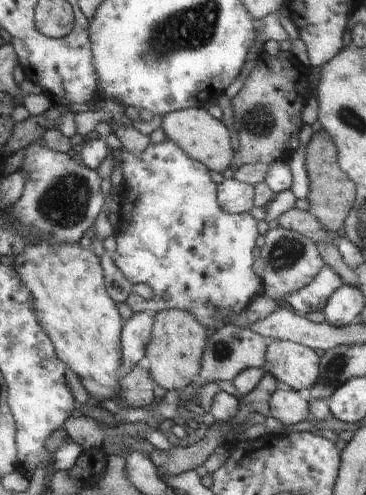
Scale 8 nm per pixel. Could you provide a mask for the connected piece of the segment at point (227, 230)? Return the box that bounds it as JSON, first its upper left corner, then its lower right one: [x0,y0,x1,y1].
[111,138,261,332]

